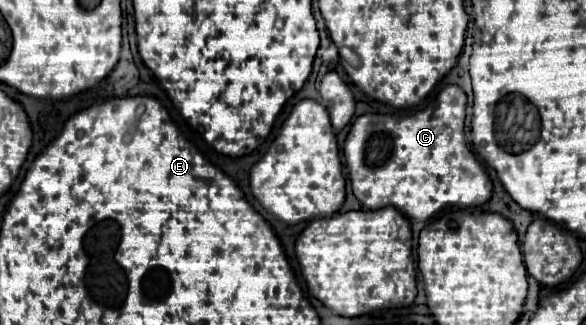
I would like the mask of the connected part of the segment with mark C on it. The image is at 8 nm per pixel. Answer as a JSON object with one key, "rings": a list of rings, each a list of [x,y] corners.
{"rings":[[[451,84],[451,86],[445,86],[445,88],[441,90],[441,94],[439,94],[437,100],[439,100],[437,106],[429,106],[429,108],[425,108],[425,110],[419,110],[419,112],[405,117],[396,117],[389,114],[363,114],[363,116],[359,116],[359,118],[353,122],[353,126],[351,126],[351,130],[349,130],[347,138],[345,138],[343,154],[345,154],[345,162],[347,162],[347,170],[349,170],[353,194],[355,194],[355,198],[357,198],[365,208],[369,208],[369,210],[379,210],[379,208],[385,208],[385,206],[393,206],[393,208],[397,208],[399,212],[403,212],[407,218],[413,218],[413,220],[429,220],[433,214],[437,214],[437,212],[439,212],[441,208],[445,208],[445,206],[469,208],[469,206],[481,206],[481,204],[485,204],[485,202],[489,200],[489,196],[491,196],[491,186],[489,186],[489,194],[487,194],[487,182],[489,182],[487,172],[485,172],[483,166],[475,160],[471,148],[469,148],[467,142],[465,142],[467,96],[465,96],[463,88],[453,86],[453,84]]]}

